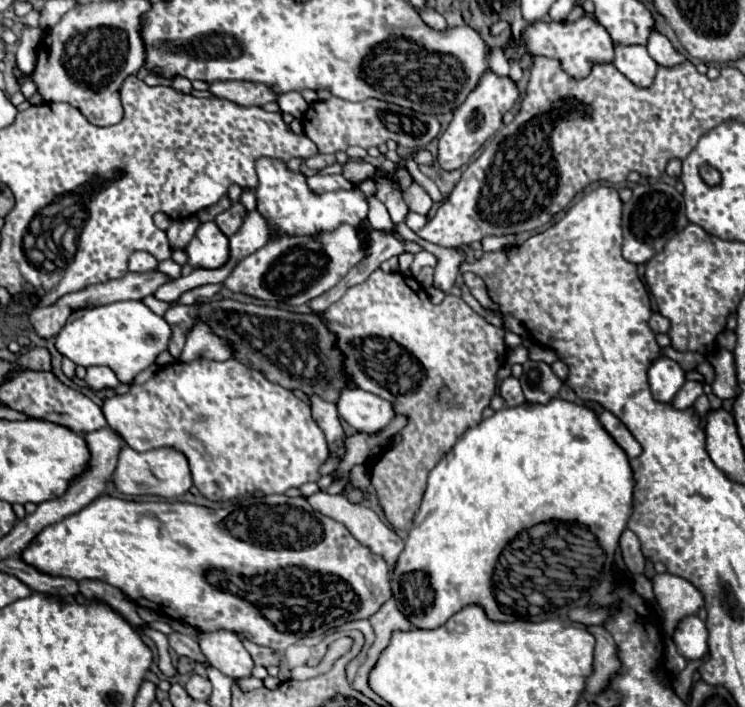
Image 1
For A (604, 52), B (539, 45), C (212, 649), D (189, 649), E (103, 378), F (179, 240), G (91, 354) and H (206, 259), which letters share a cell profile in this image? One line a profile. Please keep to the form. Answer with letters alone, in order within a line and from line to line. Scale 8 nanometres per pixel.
A B
C
D
E
F
G
H

